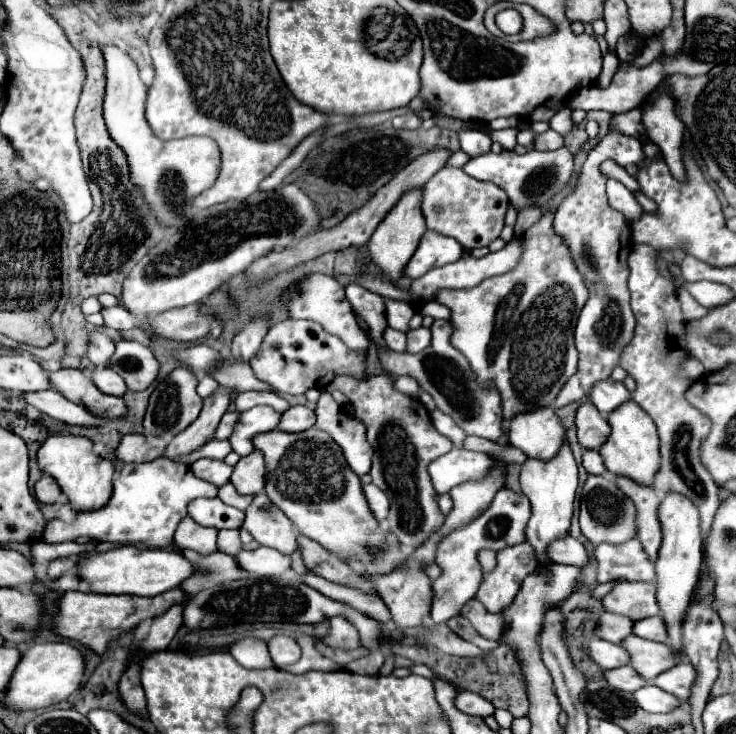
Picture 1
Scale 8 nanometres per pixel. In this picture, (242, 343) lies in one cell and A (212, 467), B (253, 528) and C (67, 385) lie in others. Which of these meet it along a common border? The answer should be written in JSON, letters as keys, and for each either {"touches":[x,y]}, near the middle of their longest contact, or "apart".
{"A":"apart","B":"apart","C":"apart"}

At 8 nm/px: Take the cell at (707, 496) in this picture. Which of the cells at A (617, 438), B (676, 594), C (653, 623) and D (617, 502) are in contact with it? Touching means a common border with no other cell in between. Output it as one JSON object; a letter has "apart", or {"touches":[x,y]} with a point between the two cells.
{"A":{"touches":[657,434]},"B":{"touches":[695,504]},"C":"apart","D":"apart"}

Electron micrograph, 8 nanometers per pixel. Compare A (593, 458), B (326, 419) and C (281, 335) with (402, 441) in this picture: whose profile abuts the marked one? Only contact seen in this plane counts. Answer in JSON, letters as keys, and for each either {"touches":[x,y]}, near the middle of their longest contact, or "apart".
{"A":"apart","B":{"touches":[367,440]},"C":{"touches":[346,376]}}

